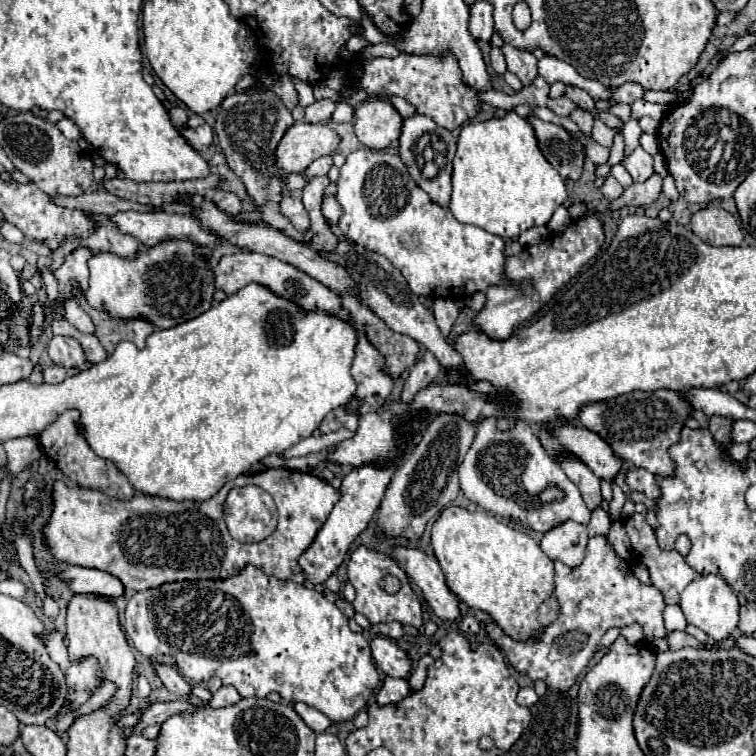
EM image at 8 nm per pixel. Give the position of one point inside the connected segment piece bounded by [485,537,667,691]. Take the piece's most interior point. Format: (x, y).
(601, 593)

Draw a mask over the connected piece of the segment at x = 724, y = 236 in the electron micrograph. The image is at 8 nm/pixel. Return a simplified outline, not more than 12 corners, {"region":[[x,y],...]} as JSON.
{"region":[[719,205],[691,217],[693,233],[713,247],[741,245],[735,217]]}

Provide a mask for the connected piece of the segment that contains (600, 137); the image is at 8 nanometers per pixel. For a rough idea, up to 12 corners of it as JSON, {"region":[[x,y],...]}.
{"region":[[603,121],[593,123],[593,139],[611,147],[615,131]]}

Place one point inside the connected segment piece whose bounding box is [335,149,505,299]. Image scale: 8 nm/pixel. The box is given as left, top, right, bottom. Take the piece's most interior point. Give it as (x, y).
(384, 210)

